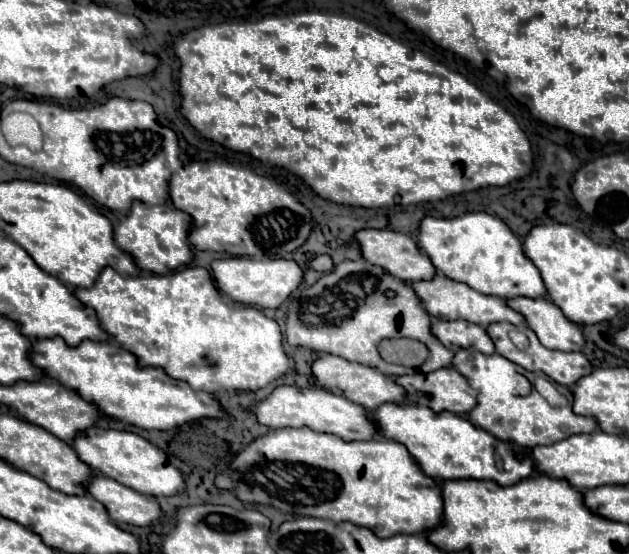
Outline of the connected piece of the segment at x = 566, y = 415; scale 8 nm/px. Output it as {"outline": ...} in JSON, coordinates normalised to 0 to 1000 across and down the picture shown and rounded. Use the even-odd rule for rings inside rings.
{"outline":[[[731,630],[722,641],[722,666],[728,666],[747,688],[747,695],[763,706],[760,731],[744,749],[744,756],[754,767],[773,774],[776,782],[782,782],[792,792],[814,796],[814,800],[820,800],[824,807],[833,807],[833,810],[855,807],[855,803],[878,803],[878,800],[893,796],[893,792],[900,792],[906,785],[916,785],[916,782],[941,782],[951,771],[944,753],[916,749],[909,742],[909,731],[874,735],[871,724],[852,702],[846,702],[846,709],[836,713],[836,717],[814,717],[814,709],[804,709],[808,659],[814,659],[817,670],[836,677],[843,688],[852,684],[849,673],[824,662],[820,655],[801,648],[792,637],[789,641],[769,641],[763,634]]]}

